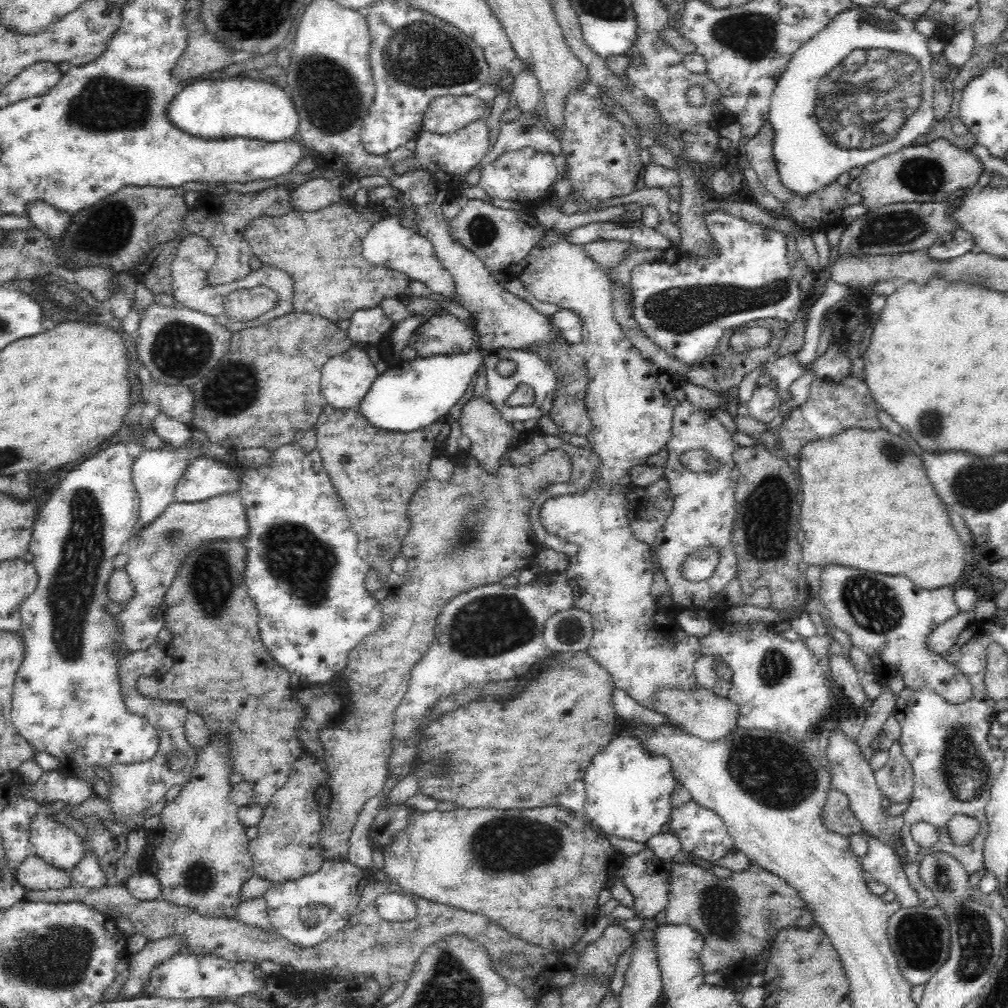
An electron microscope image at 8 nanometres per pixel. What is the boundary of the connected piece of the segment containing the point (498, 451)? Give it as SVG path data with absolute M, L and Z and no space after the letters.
M474 397L462 409L460 426L462 426L462 432L471 440L472 457L487 472L496 472L501 465L501 459L505 458L511 449L515 449L514 442L517 442L519 437L519 432L507 420L502 420L500 411L496 410L492 403L474 400Z

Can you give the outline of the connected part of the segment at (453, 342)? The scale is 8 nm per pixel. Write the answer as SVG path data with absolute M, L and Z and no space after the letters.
M435 314L416 329L410 340L420 358L466 354L475 348L475 329L452 314Z

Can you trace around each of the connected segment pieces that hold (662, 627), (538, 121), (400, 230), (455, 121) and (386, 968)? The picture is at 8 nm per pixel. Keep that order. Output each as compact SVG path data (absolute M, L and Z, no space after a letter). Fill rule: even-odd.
M545 228L545 234L538 246L522 260L522 271L518 276L526 292L528 291L536 300L540 302L548 302L548 304L554 304L560 309L567 309L574 311L574 313L580 316L582 319L582 332L581 341L584 342L585 346L585 367L588 377L588 386L586 389L585 399L588 411L588 416L591 418L591 429L587 434L588 442L590 442L591 451L597 455L601 463L598 463L598 468L596 474L593 476L593 482L590 486L586 487L584 491L576 492L574 495L560 495L554 498L550 498L540 506L538 514L540 517L540 522L543 523L544 529L548 531L548 534L552 534L562 540L571 542L572 544L577 544L579 549L575 555L569 557L568 566L565 568L564 573L567 578L567 583L572 587L574 591L574 600L572 600L572 606L577 609L582 609L590 613L590 622L592 623L592 634L593 639L591 643L587 646L585 651L589 658L595 663L603 667L611 675L611 680L615 688L624 690L640 707L646 708L651 712L655 711L656 704L656 694L659 690L664 690L664 688L677 688L677 690L682 690L683 692L694 692L696 688L699 687L697 679L694 673L695 663L704 655L702 655L702 648L700 646L700 639L697 636L686 636L683 629L679 626L677 621L672 620L668 613L660 610L652 598L652 582L654 582L654 564L652 563L652 554L650 553L650 547L643 543L642 541L636 541L634 535L632 535L631 523L629 519L630 511L627 509L627 492L633 487L630 480L630 469L636 464L641 464L640 461L650 455L658 454L662 448L666 448L669 438L672 438L672 427L673 427L673 414L674 407L672 407L672 402L666 399L664 393L659 389L658 378L662 374L662 370L658 368L649 359L646 359L641 352L626 338L626 335L620 329L620 325L614 322L613 318L613 308L612 308L612 295L610 294L610 277L605 272L605 269L600 266L597 262L594 262L588 253L586 253L586 245L576 245L570 243L570 232L568 230L554 230L553 228Z
M521 114L512 122L500 124L495 144L479 162L477 169L484 170L487 163L501 154L524 147L554 154L557 158L563 154L559 139L552 135L542 116Z
M389 215L376 222L363 239L362 256L373 265L404 273L410 280L424 282L432 292L452 299L457 294L452 275L444 269L440 259L436 257L432 244L417 234L416 228L404 227L401 219L399 215Z
M446 95L433 99L424 113L423 130L434 134L451 135L481 119L486 101L473 95Z
M370 870L367 872L369 882L364 886L364 892L361 895L361 901L359 906L355 910L354 914L350 916L344 929L336 932L331 938L323 940L316 946L298 946L292 944L288 939L279 936L277 933L266 933L261 929L254 928L241 924L235 918L210 918L202 916L196 911L190 911L186 907L180 907L178 905L170 905L165 900L152 900L152 901L139 901L134 898L127 887L122 885L108 884L105 887L90 889L83 886L68 887L58 890L32 890L24 889L23 900L28 902L49 902L49 903L69 903L77 902L84 903L92 908L100 911L100 913L108 915L112 918L113 914L122 915L128 921L132 921L135 928L135 933L144 936L147 941L155 941L156 939L172 938L184 938L184 941L188 942L188 951L192 955L200 954L212 954L214 956L222 957L224 960L232 961L233 963L249 962L258 965L262 960L271 960L277 962L282 966L289 964L294 970L296 970L300 976L311 975L317 976L327 971L330 978L344 978L352 984L358 985L368 980L374 980L378 983L379 990L381 992L387 991L389 987L395 982L408 982L408 978L412 972L413 966L416 964L417 958L433 943L437 943L440 940L449 939L452 935L458 935L466 937L470 940L479 942L480 945L487 950L488 958L491 959L491 965L494 967L495 972L500 975L506 981L511 988L518 988L524 993L526 999L530 1001L535 1007L540 1002L542 994L546 990L551 989L550 980L554 978L555 973L550 970L557 970L557 963L560 961L558 955L561 952L557 952L554 949L544 948L544 946L536 946L536 944L528 944L525 940L519 939L512 934L509 934L500 925L490 921L480 913L471 913L456 907L451 907L444 904L438 904L437 902L430 902L424 898L412 896L399 886L396 881L390 881L384 877L382 870ZM387 892L398 892L408 894L412 897L415 905L417 906L416 918L406 921L387 921L382 919L378 914L376 907L376 898L381 894ZM515 952L522 952L526 955L528 968L513 972L512 966L506 966L506 954Z

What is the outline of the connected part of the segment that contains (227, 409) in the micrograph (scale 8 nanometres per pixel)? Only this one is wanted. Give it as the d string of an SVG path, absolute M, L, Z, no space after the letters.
M289 313L283 317L270 320L259 326L252 326L251 329L238 330L238 332L231 332L231 346L228 351L224 353L220 362L208 371L208 374L201 378L198 383L193 384L190 389L193 394L193 419L190 422L190 427L206 432L209 440L214 444L220 444L225 448L236 448L236 450L261 447L268 451L274 451L278 447L286 446L288 443L294 443L294 434L298 430L307 431L314 427L318 416L323 412L326 402L321 389L321 370L324 363L333 356L342 354L352 347L352 341L348 338L347 331L340 329L336 323L328 321L326 318L321 318L317 315L310 315L307 313Z

